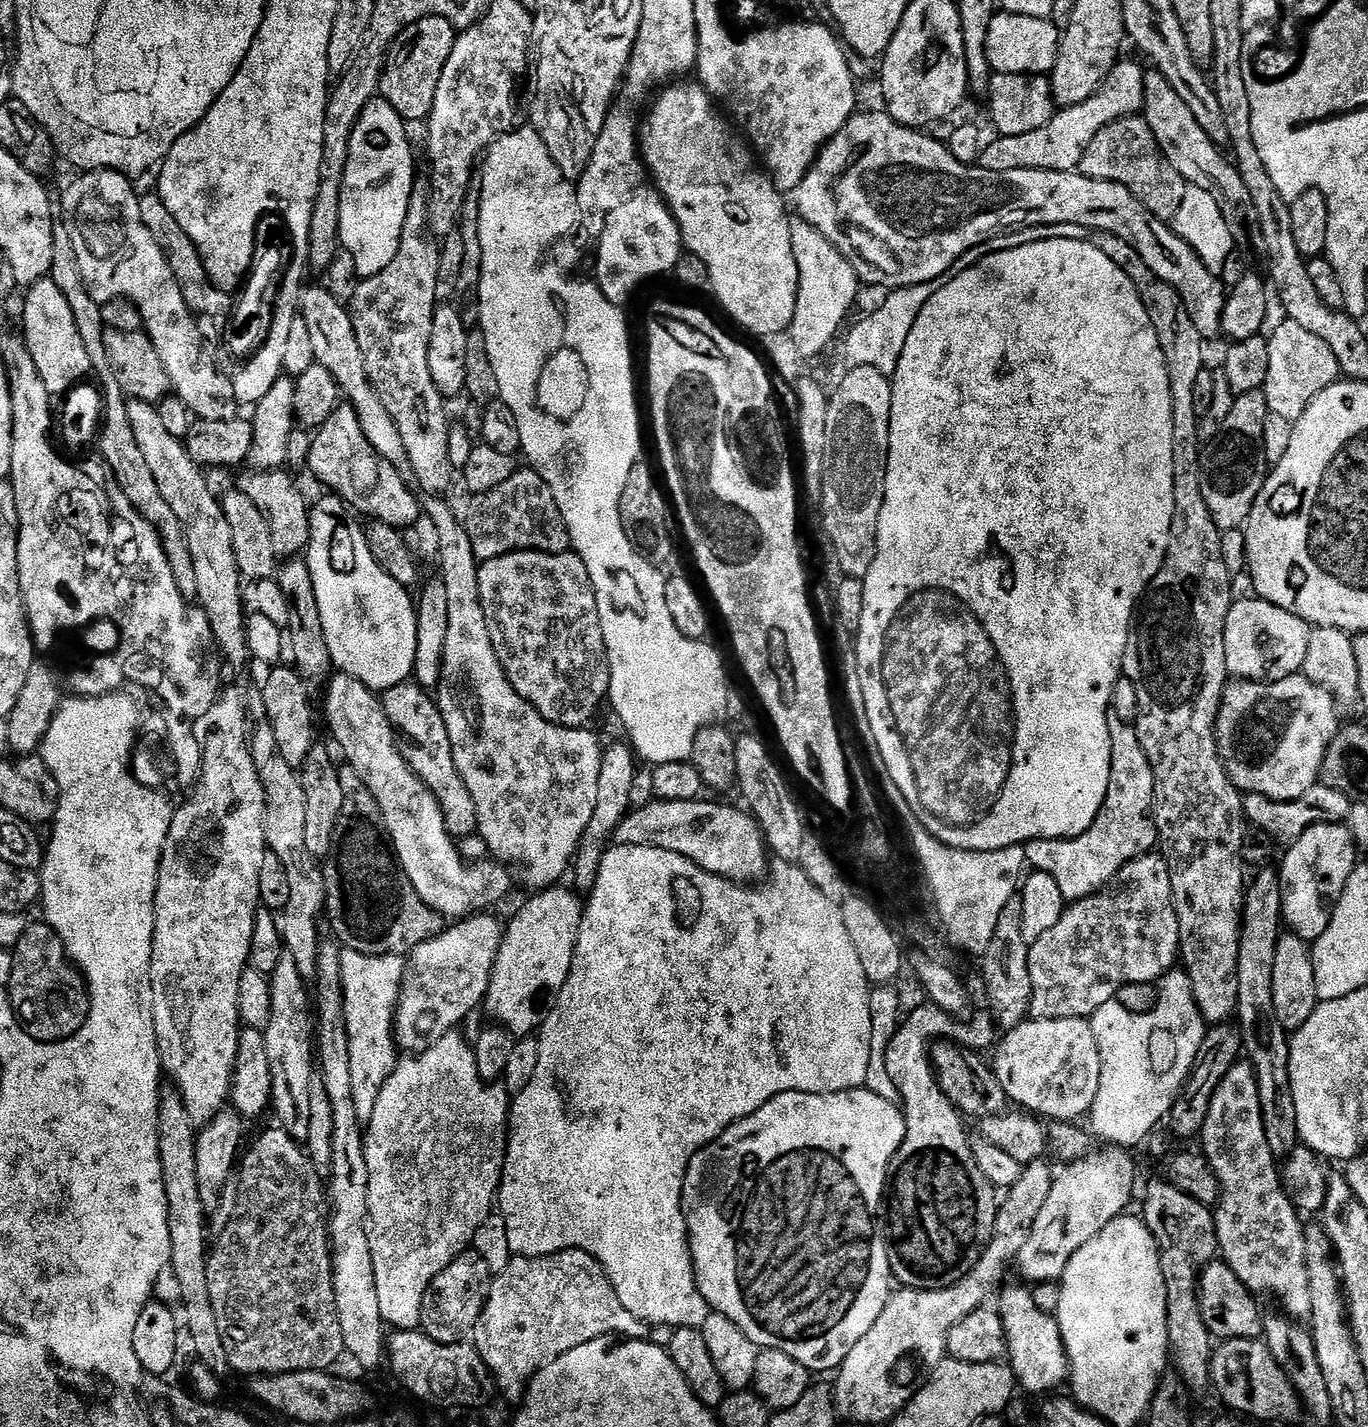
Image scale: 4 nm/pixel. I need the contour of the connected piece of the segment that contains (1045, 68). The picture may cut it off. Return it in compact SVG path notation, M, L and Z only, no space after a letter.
M1000 10L990 22L990 32L986 34L986 58L990 62L993 73L996 74L1026 74L1027 76L1048 74L1055 66L1056 56L1060 50L1061 35L1061 29L1051 19L1030 18Z

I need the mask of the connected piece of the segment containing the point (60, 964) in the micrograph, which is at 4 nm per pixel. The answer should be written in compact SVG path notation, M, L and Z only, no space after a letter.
M46 922L39 923L29 923L18 938L15 948L11 949L12 973L6 981L10 1008L31 1036L37 1038L72 1036L88 1017L88 985L80 975L79 968L68 959L68 952L64 949L64 943L58 938L56 931Z

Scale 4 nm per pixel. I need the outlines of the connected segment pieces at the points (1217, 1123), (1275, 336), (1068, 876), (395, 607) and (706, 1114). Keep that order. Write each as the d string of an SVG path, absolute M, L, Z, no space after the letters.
M1237 1062L1233 1065L1218 1090L1214 1090L1214 1098L1210 1098L1210 1110L1206 1114L1206 1122L1198 1140L1199 1143L1204 1143L1202 1155L1214 1170L1219 1191L1223 1193L1214 1208L1219 1255L1230 1266L1230 1270L1234 1270L1238 1282L1242 1282L1242 1286L1249 1292L1260 1298L1276 1296L1277 1302L1284 1307L1282 1312L1285 1317L1296 1322L1307 1321L1312 1315L1312 1303L1304 1241L1306 1228L1305 1225L1300 1225L1301 1213L1297 1212L1287 1191L1282 1187L1282 1172L1278 1164L1276 1168L1278 1156L1267 1140L1255 1070L1250 1063Z
M1287 318L1267 337L1270 350L1270 370L1266 370L1266 382L1262 391L1266 394L1269 412L1279 414L1281 418L1295 421L1302 418L1306 406L1322 394L1331 384L1341 379L1342 373L1338 366L1338 358L1330 351L1330 346L1322 342L1315 334L1310 334L1298 326L1298 322Z
M1115 714L1109 715L1110 746L1112 747L1112 765L1110 766L1110 786L1104 799L1102 810L1098 818L1080 836L1072 840L1029 840L1023 845L1028 864L1035 871L1050 874L1054 882L1058 882L1058 890L1062 890L1065 901L1075 902L1103 892L1112 879L1131 860L1137 860L1140 856L1147 856L1157 847L1158 833L1156 831L1156 805L1158 793L1156 790L1156 775L1146 758L1146 750L1142 750L1142 742L1138 738L1135 727L1132 724L1122 722Z
M328 494L325 500L320 500L317 504L311 505L308 514L308 526L310 528L310 538L306 549L306 559L308 561L308 569L310 570L310 578L314 578L314 594L318 598L318 614L322 614L322 630L326 634L326 646L330 650L330 658L332 659L333 669L337 673L354 678L358 682L362 682L370 691L383 694L391 690L394 686L405 683L413 675L412 667L414 666L414 654L418 650L418 626L416 625L416 604L414 596L412 596L407 587L398 582L394 582L394 578L390 578L390 574L386 574L386 570L382 570L382 566L374 558L374 554L370 554L370 546L364 537L364 528L356 525L352 521L350 513L344 509L345 501L335 494Z
M622 844L622 845L619 845L619 846L612 846L612 847L609 847L609 849L608 849L608 851L607 851L607 852L605 852L605 853L604 853L604 861L603 861L603 862L602 862L602 863L600 863L600 869L599 869L599 870L598 870L598 878L597 878L597 879L596 879L596 885L595 885L595 886L594 886L594 887L593 887L593 888L591 888L591 889L590 889L590 891L589 891L589 892L588 892L588 893L587 893L587 896L588 896L588 900L587 900L587 896L586 896L586 903L585 903L585 904L584 904L584 905L583 905L583 908L582 908L582 915L581 915L581 918L580 918L580 928L579 928L579 929L578 929L578 930L577 930L577 932L576 932L576 945L575 945L575 946L574 946L574 954L573 954L573 955L572 955L572 965L571 965L571 966L570 966L570 974L569 974L569 975L568 975L568 977L567 977L567 978L566 978L566 982L565 982L565 983L564 983L564 985L563 985L563 986L562 986L562 990L561 990L561 991L560 991L560 993L559 993L559 994L558 994L558 998L557 998L557 999L556 999L556 1000L555 1000L555 1001L554 1001L554 1003L553 1003L553 1004L552 1004L552 1008L551 1008L551 1009L550 1009L550 1010L549 1010L549 1012L548 1012L548 1017L547 1017L547 1018L545 1018L545 1019L544 1019L544 1023L543 1023L543 1024L541 1024L541 1025L540 1025L540 1027L539 1027L539 1029L538 1029L538 1039L539 1039L539 1042L540 1042L540 1045L539 1045L539 1046L538 1046L538 1070L534 1070L534 1078L530 1078L530 1082L529 1082L529 1083L528 1083L528 1084L527 1084L527 1085L526 1085L526 1087L524 1087L524 1089L523 1089L523 1090L522 1090L522 1091L520 1091L520 1092L517 1092L517 1093L515 1093L515 1096L514 1096L514 1099L513 1099L513 1100L512 1100L512 1101L511 1101L511 1104L510 1104L510 1111L509 1111L509 1114L508 1114L508 1153L507 1153L507 1154L506 1154L506 1158L505 1158L505 1159L504 1159L504 1176L503 1176L503 1177L502 1177L502 1179L500 1179L500 1191L499 1191L499 1193L498 1193L498 1212L499 1212L499 1215L501 1215L501 1216L503 1216L503 1218L504 1218L504 1221L505 1221L505 1222L506 1222L506 1234L507 1234L507 1235L508 1235L508 1237L509 1237L509 1238L510 1238L510 1250L511 1250L511 1251L512 1251L512 1253L514 1253L514 1254L515 1254L515 1255L517 1255L517 1256L553 1256L553 1255L554 1255L554 1253L556 1253L556 1252L565 1252L565 1251L566 1251L566 1250L570 1250L570 1249L571 1249L571 1248L577 1248L577 1249L578 1249L578 1250L582 1250L582 1251L583 1251L583 1252L585 1252L585 1253L586 1253L586 1254L590 1254L590 1255L591 1255L591 1256L593 1256L593 1258L594 1258L594 1259L596 1259L596 1260L597 1260L597 1261L598 1261L598 1262L599 1262L599 1264L600 1264L600 1265L601 1265L601 1266L603 1266L603 1267L604 1267L604 1273L606 1273L606 1275L608 1275L608 1280L609 1280L609 1282L611 1282L611 1283L612 1283L612 1285L613 1285L613 1286L614 1286L614 1290L615 1290L615 1291L616 1291L616 1293L617 1293L617 1294L618 1294L618 1302L622 1302L622 1306L626 1306L626 1310L630 1310L630 1314L634 1314L634 1318L638 1318L638 1319L639 1319L639 1320L642 1320L642 1321L644 1321L644 1323L645 1323L645 1324L647 1324L647 1325L649 1325L649 1326L651 1326L651 1325L654 1325L654 1324L661 1324L661 1325L662 1325L662 1326L670 1326L670 1327L671 1327L671 1328L675 1328L675 1329L677 1329L677 1328L700 1328L700 1327L702 1327L702 1326L703 1326L703 1325L704 1325L704 1318L705 1318L705 1315L706 1315L706 1305L705 1305L705 1303L704 1303L704 1299L703 1299L703 1298L702 1298L702 1294L701 1294L701 1293L700 1293L700 1291L699 1291L699 1290L698 1290L698 1286L697 1286L697 1285L696 1285L696 1277L695 1277L695 1276L693 1276L693 1274L692 1274L692 1256L691 1256L691 1253L690 1253L690 1252L689 1252L689 1251L688 1251L688 1228L687 1228L687 1226L685 1226L685 1225L684 1225L684 1213L683 1213L683 1211L682 1211L682 1205L681 1205L681 1203L680 1203L680 1199L681 1199L681 1198L682 1198L682 1194L683 1194L683 1193L684 1193L684 1175L685 1175L685 1174L686 1174L686 1170L687 1170L687 1169L688 1169L688 1163L689 1163L689 1162L691 1162L691 1161L692 1161L692 1155L693 1155L693 1154L695 1154L695 1153L696 1153L696 1152L697 1152L697 1151L698 1151L698 1150L702 1150L702 1149L703 1149L703 1148L705 1148L705 1146L706 1146L706 1145L707 1145L707 1144L709 1144L709 1143L710 1143L710 1142L714 1142L714 1141L715 1141L715 1140L716 1140L716 1139L717 1139L717 1138L718 1138L718 1137L719 1137L719 1136L721 1136L721 1135L722 1135L722 1133L724 1133L724 1132L725 1132L725 1130L727 1130L727 1129L728 1129L728 1127L729 1127L729 1126L730 1126L730 1125L731 1125L731 1124L733 1124L733 1123L734 1123L734 1122L738 1122L738 1121L739 1121L739 1120L741 1120L741 1119L742 1119L742 1118L746 1118L746 1117L747 1117L747 1116L749 1116L749 1115L750 1115L750 1114L754 1114L754 1110L758 1110L758 1109L759 1109L759 1108L761 1108L761 1107L762 1107L762 1106L766 1106L766 1102L770 1102L770 1098L774 1098L774 1097L775 1097L775 1096L777 1096L777 1095L778 1095L778 1094L786 1094L786 1093L787 1093L787 1092L809 1092L809 1093L810 1093L810 1094L822 1094L822 1093L823 1093L823 1092L850 1092L850 1091L853 1091L853 1090L860 1090L860 1089L863 1089L863 1088L864 1088L864 1087L865 1087L865 1085L866 1085L866 1086L867 1086L867 1089L868 1089L868 1090L869 1090L869 1091L872 1091L872 1092L878 1092L878 1093L879 1093L879 1095L880 1095L880 1096L887 1096L887 1097L889 1097L889 1096L890 1096L890 1095L891 1095L891 1092L892 1092L892 1091L893 1091L893 1087L892 1087L892 1083L891 1083L891 1082L890 1082L890 1080L889 1080L889 1075L888 1075L888 1074L887 1074L887 1073L886 1073L886 1068L885 1068L885 1066L884 1066L884 1064L883 1064L883 1063L882 1063L882 1062L876 1062L876 1065L874 1065L874 1066L872 1066L872 1046L873 1046L873 1048L874 1048L874 1049L876 1049L876 1050L877 1050L877 1052L880 1052L880 1051L883 1051L883 1050L884 1050L884 1049L885 1049L885 1048L887 1048L887 1047L888 1047L888 1044L889 1044L889 1042L890 1042L890 1041L892 1041L892 1040L893 1040L893 1036L894 1036L894 1034L895 1034L895 1033L896 1033L896 1032L897 1032L897 1030L898 1030L898 1028L899 1028L899 1025L900 1025L900 1017L901 1017L901 1014L902 1014L902 1011L901 1011L901 1012L900 1012L900 1000L899 1000L899 998L898 998L898 994L897 994L897 992L896 992L896 991L895 991L895 990L894 990L894 989L895 989L895 987L892 987L892 986L876 986L876 987L873 987L873 988L872 988L872 989L871 989L871 990L870 990L870 985L869 985L869 983L868 983L868 979L867 979L867 978L866 978L866 974L865 974L865 973L864 973L864 971L863 971L863 970L862 970L862 961L860 961L860 960L859 960L859 958L858 958L858 954L854 954L854 942L850 942L850 934L846 934L846 922L842 922L842 914L841 914L841 913L840 913L840 909L839 909L839 907L837 907L837 905L834 905L834 904L832 904L832 903L831 903L831 902L830 902L830 901L827 901L827 900L826 900L826 898L824 898L824 897L823 897L823 894L822 894L822 893L820 893L820 892L819 892L819 890L818 890L818 889L816 889L816 888L815 888L815 886L814 886L814 884L812 884L812 882L811 882L811 881L810 881L810 879L808 879L808 877L807 877L807 874L806 874L806 873L804 873L804 872L803 872L803 870L802 870L802 868L801 868L801 867L799 867L799 866L797 866L797 865L796 865L796 864L785 864L785 863L783 863L783 862L780 862L780 863L777 863L777 864L776 864L776 865L775 865L775 868L774 868L774 876L775 876L775 872L776 872L776 881L774 881L774 882L773 882L773 884L772 884L772 885L770 885L770 886L769 886L769 888L764 888L764 889L762 889L762 890L761 890L761 892L760 892L760 908L759 908L759 906L758 906L758 905L756 905L756 900L755 900L755 898L754 898L754 897L752 897L752 896L748 896L748 892L749 892L749 889L748 889L748 888L747 888L747 887L744 887L744 886L741 886L741 885L738 885L738 884L734 884L734 883L732 883L732 881L730 881L730 880L724 880L724 879L722 879L722 878L721 878L721 876L712 876L712 875L711 875L711 874L709 874L709 873L708 873L708 872L705 872L705 871L704 871L704 869L702 869L702 868L699 868L699 867L698 867L698 865L697 865L697 864L691 864L691 862L689 862L689 860L687 860L687 859L686 859L686 858L682 858L682 857L681 857L681 856L679 856L679 855L678 855L678 854L674 854L674 853L673 853L673 852L667 852L667 851L666 851L666 850L658 850L658 849L657 849L657 848L647 848L647 847L646 847L646 846L626 846L626 845L625 845L625 844Z

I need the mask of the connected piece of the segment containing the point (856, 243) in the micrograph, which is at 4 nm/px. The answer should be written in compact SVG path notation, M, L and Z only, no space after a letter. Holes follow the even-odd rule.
M887 111L854 114L834 134L834 138L820 151L816 163L810 166L806 178L794 193L795 215L831 240L840 251L858 266L858 275L865 285L881 284L884 290L909 288L911 284L925 284L947 277L957 267L956 263L967 252L1016 231L1038 226L1077 224L1096 234L1122 238L1134 249L1139 263L1149 268L1162 282L1179 294L1186 306L1198 334L1212 342L1221 335L1220 315L1224 313L1226 288L1220 285L1221 277L1201 262L1198 254L1176 233L1176 229L1158 219L1126 186L1109 180L1086 178L1079 172L1058 170L1006 170L995 172L979 166L963 164L950 154L943 139L924 136L923 131L904 128ZM868 247L885 248L890 255L885 260L868 260Z

